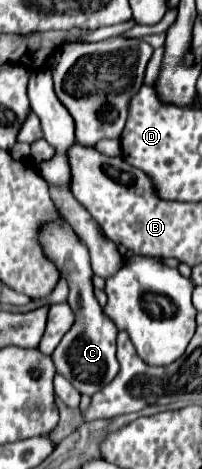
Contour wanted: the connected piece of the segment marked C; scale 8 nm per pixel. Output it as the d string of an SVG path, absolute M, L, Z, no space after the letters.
M57 210L57 220L41 224L37 230L39 244L43 248L43 254L57 266L63 280L69 284L69 298L67 304L75 312L75 324L71 330L63 336L55 352L51 354L57 374L65 376L81 394L93 396L99 392L105 384L109 384L117 372L119 362L115 358L117 350L117 328L109 316L105 316L101 304L95 300L93 292L93 272L91 272L91 258L87 246L79 240L79 236L71 230L71 224L67 218Z

